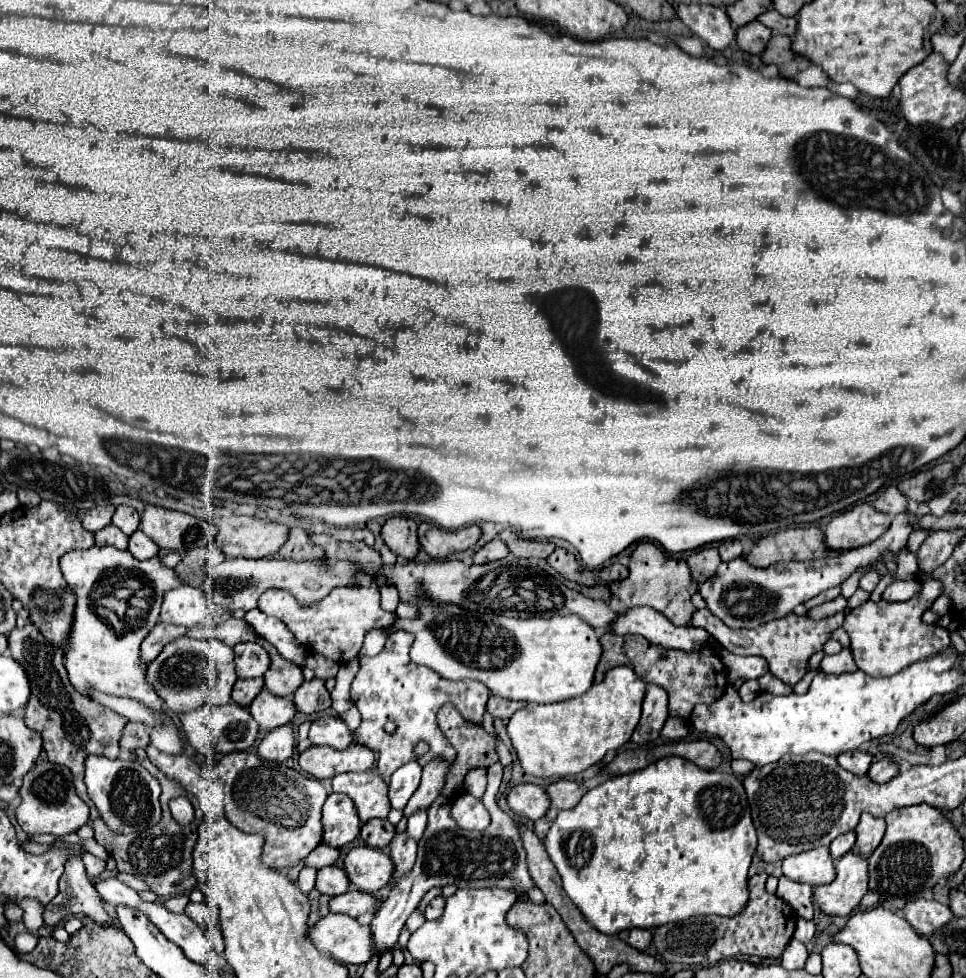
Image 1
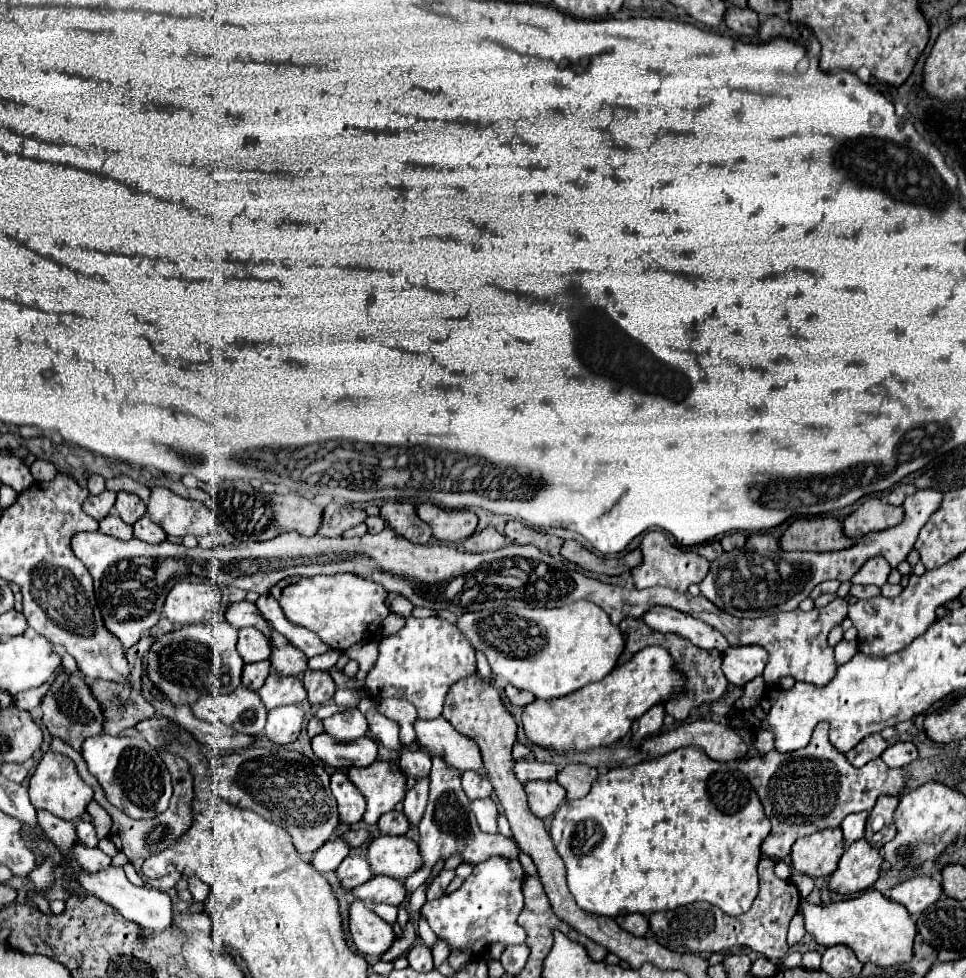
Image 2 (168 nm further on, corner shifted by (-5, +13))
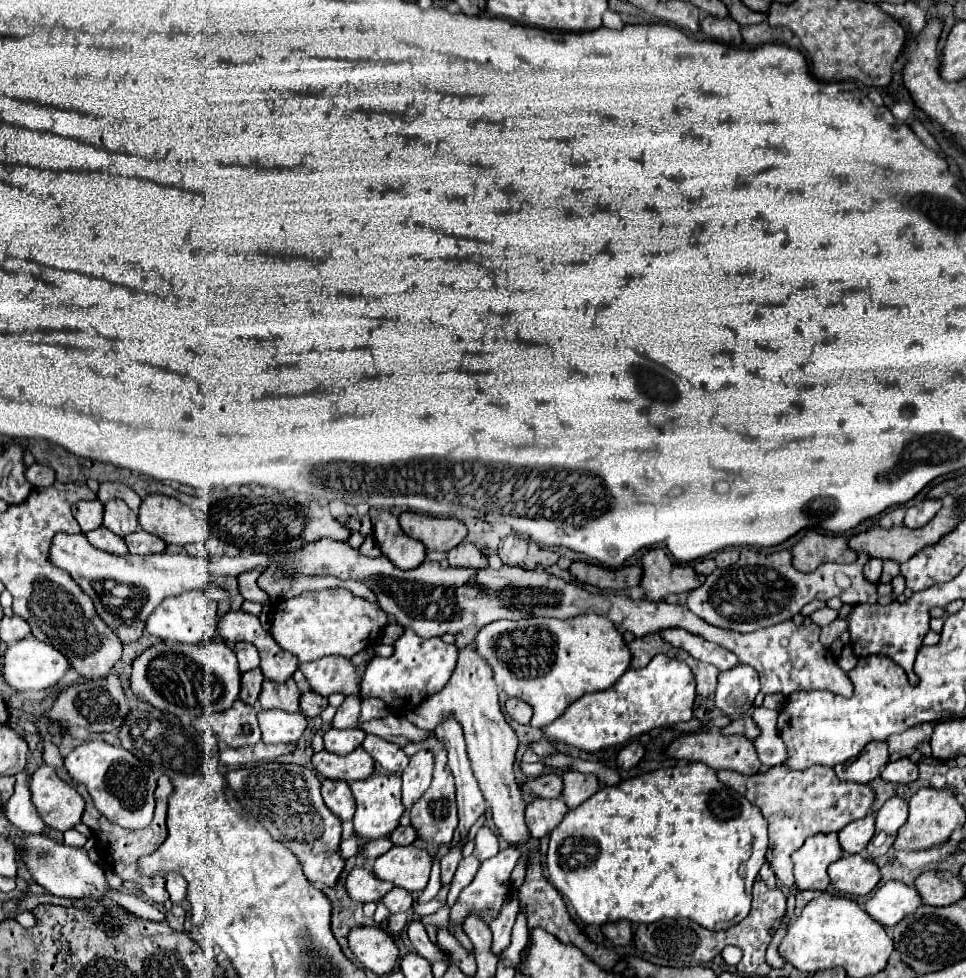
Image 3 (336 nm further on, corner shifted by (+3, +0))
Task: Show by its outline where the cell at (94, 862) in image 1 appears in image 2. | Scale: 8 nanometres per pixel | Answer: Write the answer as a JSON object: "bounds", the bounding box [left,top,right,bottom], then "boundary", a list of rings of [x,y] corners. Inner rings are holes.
{"bounds":[76,821,98,847],"boundary":[[[78,821],[76,823],[76,833],[78,833],[80,843],[84,843],[86,847],[98,847],[98,837],[96,837],[96,831],[94,831],[92,823]]]}

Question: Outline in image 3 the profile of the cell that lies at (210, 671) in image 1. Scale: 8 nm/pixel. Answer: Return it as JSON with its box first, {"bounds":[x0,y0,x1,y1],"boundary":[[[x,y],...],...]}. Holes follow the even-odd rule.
{"bounds":[130,642,240,716],"boundary":[[[160,642],[146,648],[132,662],[130,688],[136,698],[174,716],[200,716],[204,712],[224,712],[240,694],[240,670],[224,642],[212,644],[180,644]]]}

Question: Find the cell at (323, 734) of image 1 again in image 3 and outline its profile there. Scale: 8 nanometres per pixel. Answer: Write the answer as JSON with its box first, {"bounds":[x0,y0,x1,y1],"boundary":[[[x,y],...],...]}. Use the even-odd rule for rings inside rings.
{"bounds":[324,730,364,754],"boundary":[[[328,730],[324,734],[324,746],[326,750],[334,754],[348,754],[356,750],[364,742],[364,732],[362,730]]]}

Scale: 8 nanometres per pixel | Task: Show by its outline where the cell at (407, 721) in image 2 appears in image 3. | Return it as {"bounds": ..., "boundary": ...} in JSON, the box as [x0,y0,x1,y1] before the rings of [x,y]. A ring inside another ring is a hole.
{"bounds":[404,736,458,844],"boundary":[[[428,736],[428,740],[418,743],[409,743],[404,748],[404,752],[408,757],[412,757],[416,752],[422,749],[430,749],[436,756],[436,768],[434,768],[434,778],[430,788],[424,792],[424,796],[410,808],[410,820],[412,826],[418,830],[418,836],[426,842],[434,842],[434,844],[444,844],[452,840],[452,834],[458,826],[458,816],[456,816],[456,790],[454,790],[454,780],[452,780],[452,772],[448,772],[448,758],[444,752],[444,746],[440,744],[440,740],[436,740],[436,736]]]}

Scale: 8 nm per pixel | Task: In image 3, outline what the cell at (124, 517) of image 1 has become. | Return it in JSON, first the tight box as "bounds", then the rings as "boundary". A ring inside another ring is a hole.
{"bounds":[104,500,138,538],"boundary":[[[110,500],[104,504],[104,526],[120,538],[136,532],[138,518],[124,500]]]}

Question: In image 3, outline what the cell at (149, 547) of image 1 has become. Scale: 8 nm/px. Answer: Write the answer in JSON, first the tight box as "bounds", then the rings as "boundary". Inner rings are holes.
{"bounds":[124,530,166,554],"boundary":[[[136,530],[134,534],[126,536],[124,540],[128,544],[130,554],[160,554],[166,548],[164,540],[160,540],[158,536],[152,536],[144,530]]]}

